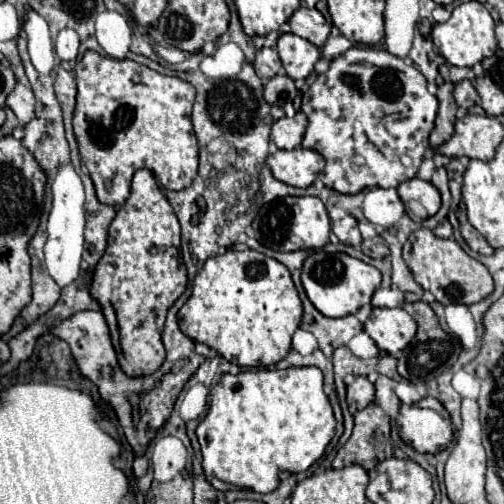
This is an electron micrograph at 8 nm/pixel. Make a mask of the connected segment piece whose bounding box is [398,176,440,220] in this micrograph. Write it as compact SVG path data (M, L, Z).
M412 178L412 180L406 180L406 182L402 182L400 186L398 186L398 196L402 198L402 202L406 204L406 212L408 212L408 216L410 218L414 218L414 220L418 220L408 208L408 204L412 202L412 200L418 200L420 204L424 204L424 208L428 210L428 216L434 216L436 212L438 212L438 208L440 208L440 192L438 192L438 188L436 186L432 186L430 182L426 182L426 180L422 180L422 178Z

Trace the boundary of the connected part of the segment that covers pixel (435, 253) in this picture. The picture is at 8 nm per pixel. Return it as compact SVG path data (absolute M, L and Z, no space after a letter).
M420 228L410 234L408 242L404 244L404 262L408 264L414 280L434 294L434 298L442 304L476 304L492 294L494 280L484 264L470 258L456 240L442 240L432 234L428 228Z

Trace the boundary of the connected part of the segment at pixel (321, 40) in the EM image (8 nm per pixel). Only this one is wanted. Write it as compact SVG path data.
M298 8L288 20L292 34L310 40L314 46L322 48L330 36L332 24L316 8Z

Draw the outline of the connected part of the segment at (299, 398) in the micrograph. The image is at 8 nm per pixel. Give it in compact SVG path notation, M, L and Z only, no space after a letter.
M316 366L264 367L248 369L240 374L224 374L214 386L210 394L210 410L196 430L204 456L202 466L206 480L210 480L218 490L238 486L266 494L278 488L280 472L296 474L308 470L324 454L335 434L336 420L322 386L324 376Z

